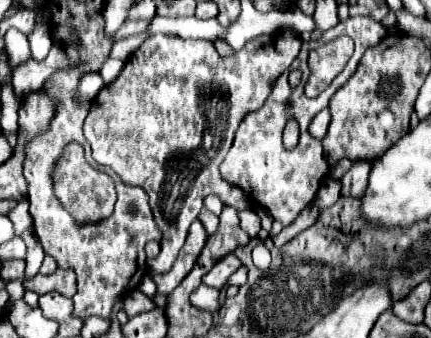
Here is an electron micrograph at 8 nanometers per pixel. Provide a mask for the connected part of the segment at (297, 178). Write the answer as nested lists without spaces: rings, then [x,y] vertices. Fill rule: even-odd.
[[[349,17],[347,21],[339,23],[337,35],[349,35],[355,41],[355,53],[349,59],[349,63],[345,65],[345,69],[335,77],[335,81],[319,97],[307,99],[303,93],[303,81],[297,89],[291,89],[287,83],[287,73],[283,73],[277,79],[263,109],[251,113],[239,125],[239,129],[235,133],[235,141],[229,149],[229,155],[221,163],[221,175],[227,183],[243,189],[251,199],[261,203],[271,213],[273,219],[283,223],[283,227],[289,227],[297,219],[297,215],[315,199],[315,191],[319,189],[323,175],[329,171],[329,163],[325,163],[321,141],[313,139],[307,131],[309,121],[321,109],[325,109],[329,105],[331,95],[341,85],[345,85],[347,79],[355,73],[355,67],[357,67],[359,59],[363,57],[363,51],[375,47],[383,39],[385,33],[387,33],[387,29],[385,27],[381,29],[381,23],[375,19],[369,19],[369,17]],[[293,111],[297,115],[301,135],[299,135],[299,143],[295,149],[285,149],[281,143],[281,133]]]

